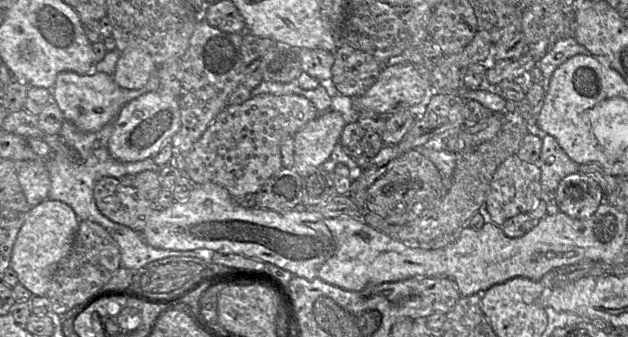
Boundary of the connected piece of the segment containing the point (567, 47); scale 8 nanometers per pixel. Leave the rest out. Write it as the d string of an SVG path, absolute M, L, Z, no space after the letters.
M574 37L560 38L547 54L537 63L536 67L542 72L542 87L547 92L554 71L569 58L578 54L589 54Z

